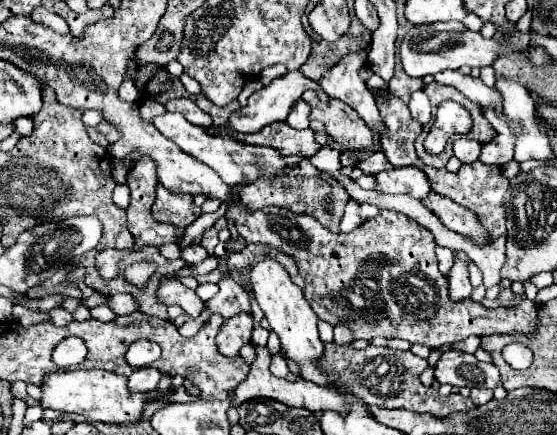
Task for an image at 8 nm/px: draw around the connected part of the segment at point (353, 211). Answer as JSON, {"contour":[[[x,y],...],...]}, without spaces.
{"contour":[[[350,200],[346,204],[346,214],[344,214],[344,220],[340,222],[340,230],[342,232],[350,232],[354,230],[358,224],[360,224],[360,212],[358,212],[358,202],[356,200]]]}

